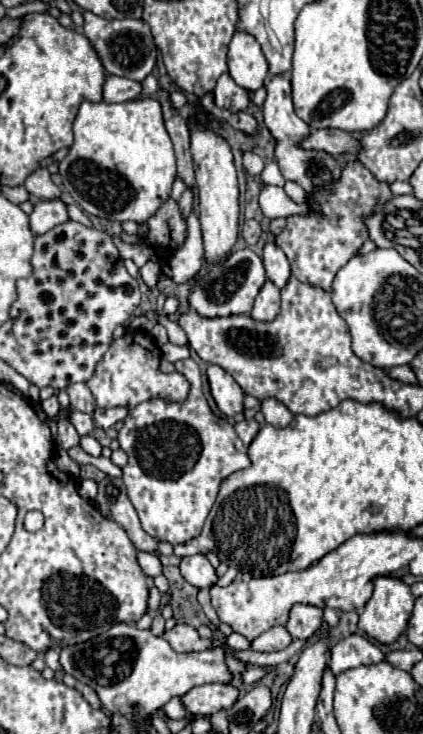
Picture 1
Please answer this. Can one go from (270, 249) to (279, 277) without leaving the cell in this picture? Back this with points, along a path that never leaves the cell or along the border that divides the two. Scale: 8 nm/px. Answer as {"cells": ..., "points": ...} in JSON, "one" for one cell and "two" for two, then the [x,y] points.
{"cells":"one","points":[[283,267]]}

